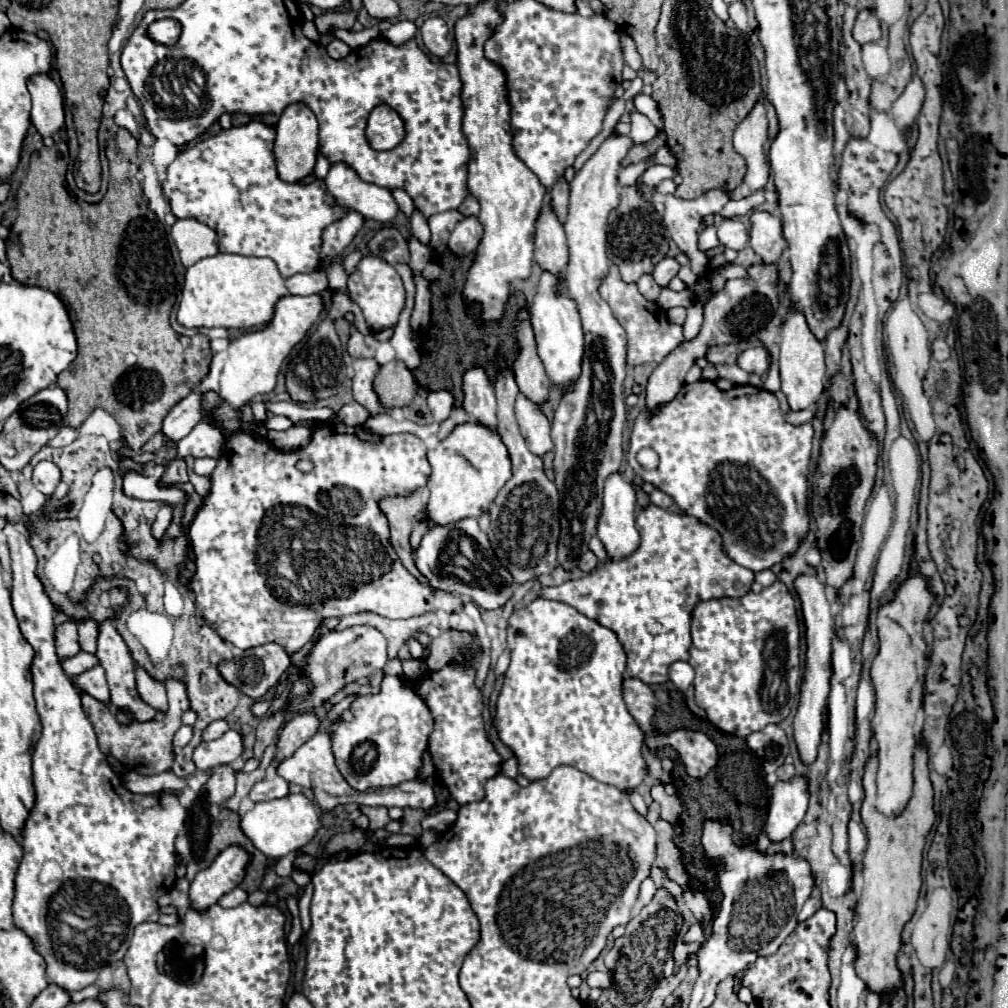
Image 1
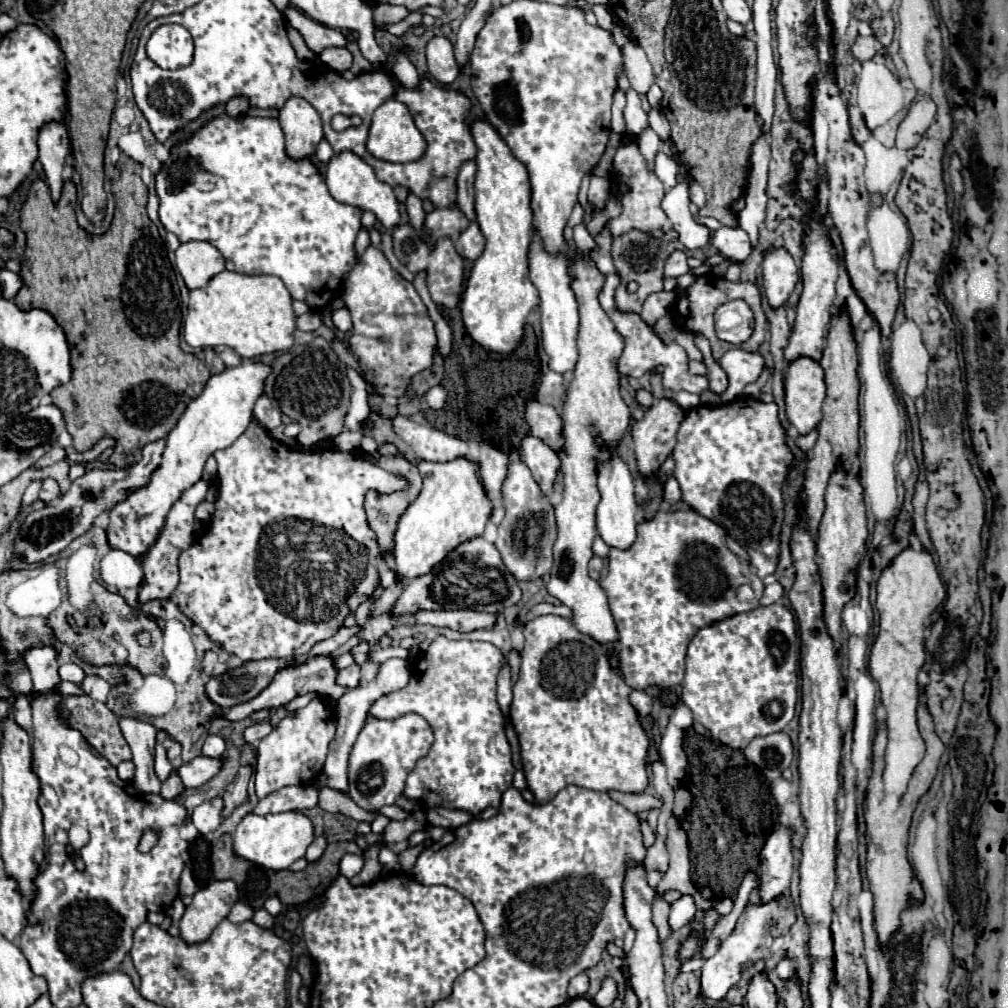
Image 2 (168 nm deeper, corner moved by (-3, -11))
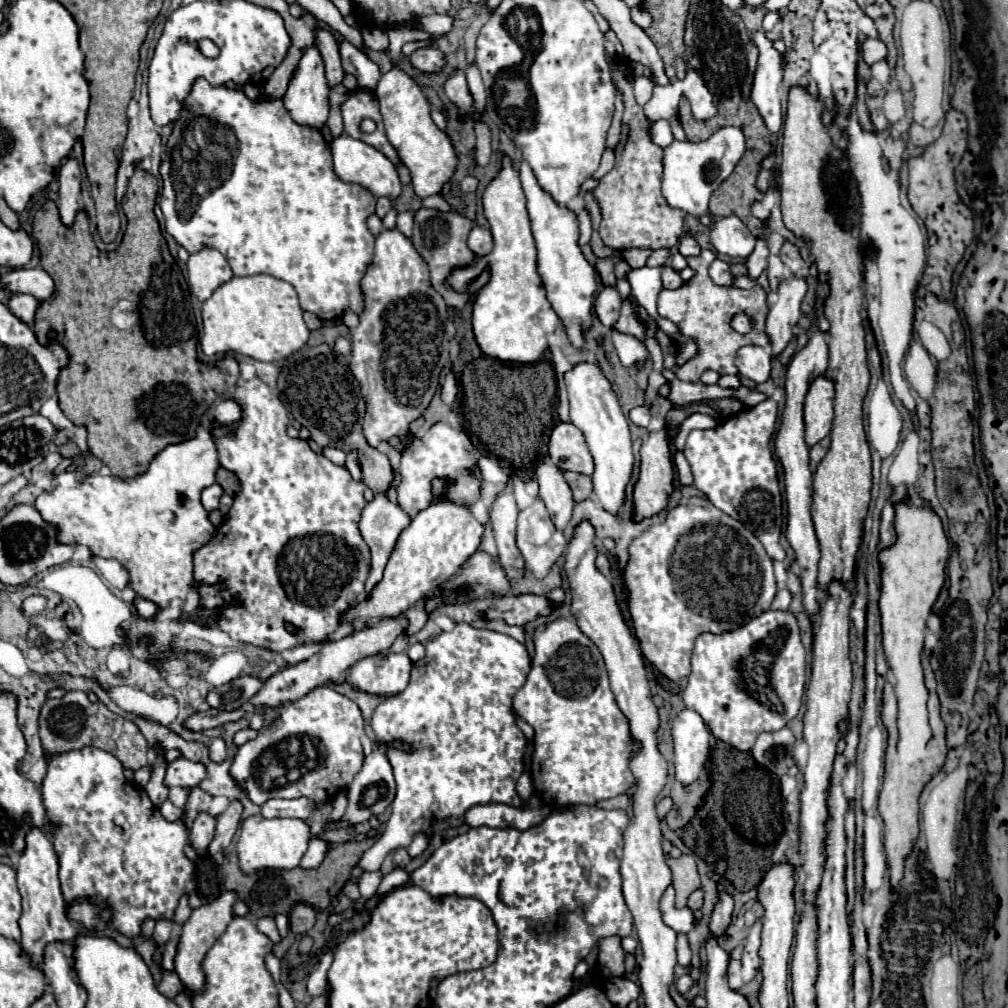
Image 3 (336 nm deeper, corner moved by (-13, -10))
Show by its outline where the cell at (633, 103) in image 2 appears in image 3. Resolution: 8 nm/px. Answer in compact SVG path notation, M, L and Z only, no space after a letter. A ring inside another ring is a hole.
M638 76L636 80L634 80L634 94L636 94L636 102L640 104L640 106L644 106L648 100L650 100L650 96L652 96L652 82L650 82L650 78L648 76Z

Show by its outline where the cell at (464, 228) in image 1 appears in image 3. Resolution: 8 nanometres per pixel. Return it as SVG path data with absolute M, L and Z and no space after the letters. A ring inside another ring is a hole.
M474 226L470 236L468 236L468 248L480 258L480 256L486 256L492 252L492 234L488 228L482 228L482 226Z

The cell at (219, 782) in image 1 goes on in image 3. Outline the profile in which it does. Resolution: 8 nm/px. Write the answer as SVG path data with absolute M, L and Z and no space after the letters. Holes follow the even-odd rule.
M200 814L190 828L190 846L196 852L204 852L214 838L214 828L216 828L216 818L210 814Z

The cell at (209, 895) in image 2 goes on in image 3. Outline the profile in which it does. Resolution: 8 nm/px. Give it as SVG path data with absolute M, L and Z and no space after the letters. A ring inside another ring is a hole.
M224 892L214 902L192 910L192 916L184 924L184 930L182 930L178 948L176 948L176 956L174 956L174 970L176 970L178 978L182 980L186 992L190 996L204 992L204 970L202 970L202 962L206 958L206 952L220 938L220 934L224 934L228 922L232 920L232 904L234 904L234 900L236 900L236 892Z

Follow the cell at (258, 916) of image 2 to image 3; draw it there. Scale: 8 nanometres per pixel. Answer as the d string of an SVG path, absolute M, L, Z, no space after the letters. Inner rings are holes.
M260 918L258 920L258 930L262 934L266 934L274 944L278 944L281 940L281 936L278 934L278 930L276 930L276 924L274 924L274 918Z

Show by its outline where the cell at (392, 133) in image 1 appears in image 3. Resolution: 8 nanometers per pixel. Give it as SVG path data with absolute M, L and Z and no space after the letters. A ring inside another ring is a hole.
M392 68L380 78L374 94L380 104L380 112L382 112L384 126L386 126L386 136L390 144L396 148L400 160L410 170L414 192L420 198L440 194L442 186L450 182L452 174L458 168L458 154L456 154L452 140L446 136L446 132L442 132L434 124L426 96L418 88L418 84L408 74L404 74L400 68Z

